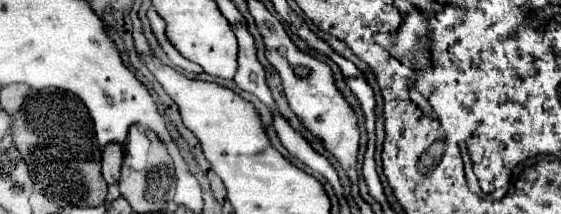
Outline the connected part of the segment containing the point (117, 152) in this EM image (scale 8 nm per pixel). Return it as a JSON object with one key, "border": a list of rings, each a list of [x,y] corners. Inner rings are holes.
{"border":[[[109,143],[109,147],[103,149],[103,177],[109,185],[119,181],[121,163],[123,163],[123,145]]]}

